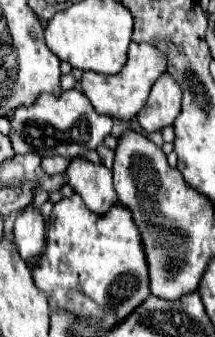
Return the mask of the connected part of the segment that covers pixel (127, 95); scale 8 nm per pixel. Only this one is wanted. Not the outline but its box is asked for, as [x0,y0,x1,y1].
[79,43,165,121]

